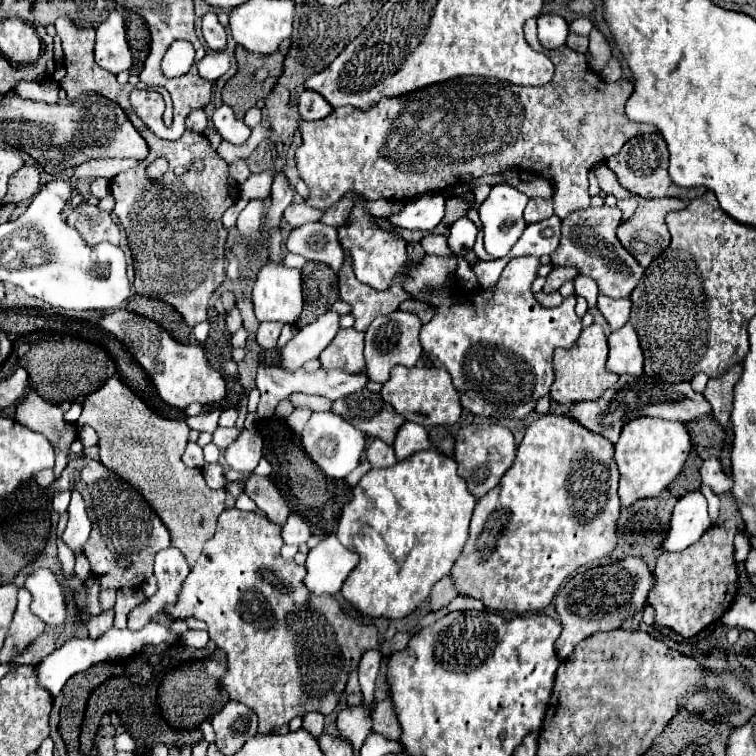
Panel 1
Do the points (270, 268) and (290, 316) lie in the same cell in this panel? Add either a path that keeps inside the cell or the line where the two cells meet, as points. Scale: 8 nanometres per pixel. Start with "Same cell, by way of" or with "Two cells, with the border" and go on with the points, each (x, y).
Same cell, by way of (277, 291), (287, 313)

